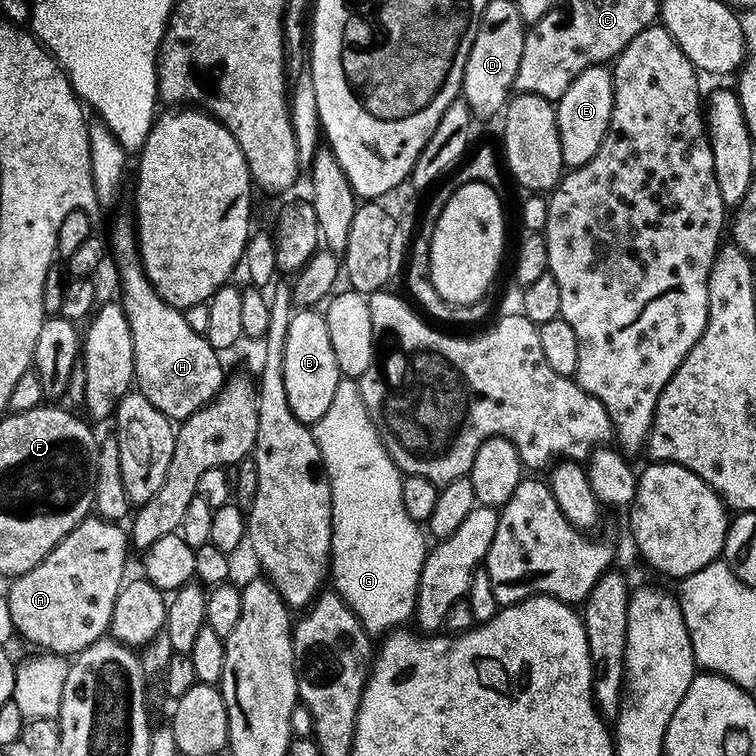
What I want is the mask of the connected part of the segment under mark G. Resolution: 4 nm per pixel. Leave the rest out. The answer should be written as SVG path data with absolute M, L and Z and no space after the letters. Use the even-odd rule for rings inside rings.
M341 379L330 410L326 410L324 417L314 426L314 435L321 465L332 488L331 583L332 580L336 583L336 595L348 604L369 636L384 638L403 629L407 625L404 623L413 619L420 575L430 548L424 545L426 536L421 525L410 519L402 506L404 476L384 447L377 425L372 425L372 416L360 397L360 386L355 380Z

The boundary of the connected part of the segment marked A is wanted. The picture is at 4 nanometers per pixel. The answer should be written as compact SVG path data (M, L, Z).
M89 518L74 529L67 538L62 541L59 546L53 550L46 559L39 564L34 570L30 570L30 574L19 577L15 581L16 584L8 592L8 612L12 615L12 624L29 640L32 644L37 644L37 649L43 650L45 653L53 656L63 656L65 658L75 658L80 655L81 652L85 652L90 646L94 646L100 640L105 639L109 635L112 627L112 615L114 614L114 606L118 602L118 594L120 589L124 587L126 583L126 575L124 571L128 568L128 552L130 553L130 536L127 531L124 532L119 523L107 522L99 518Z

